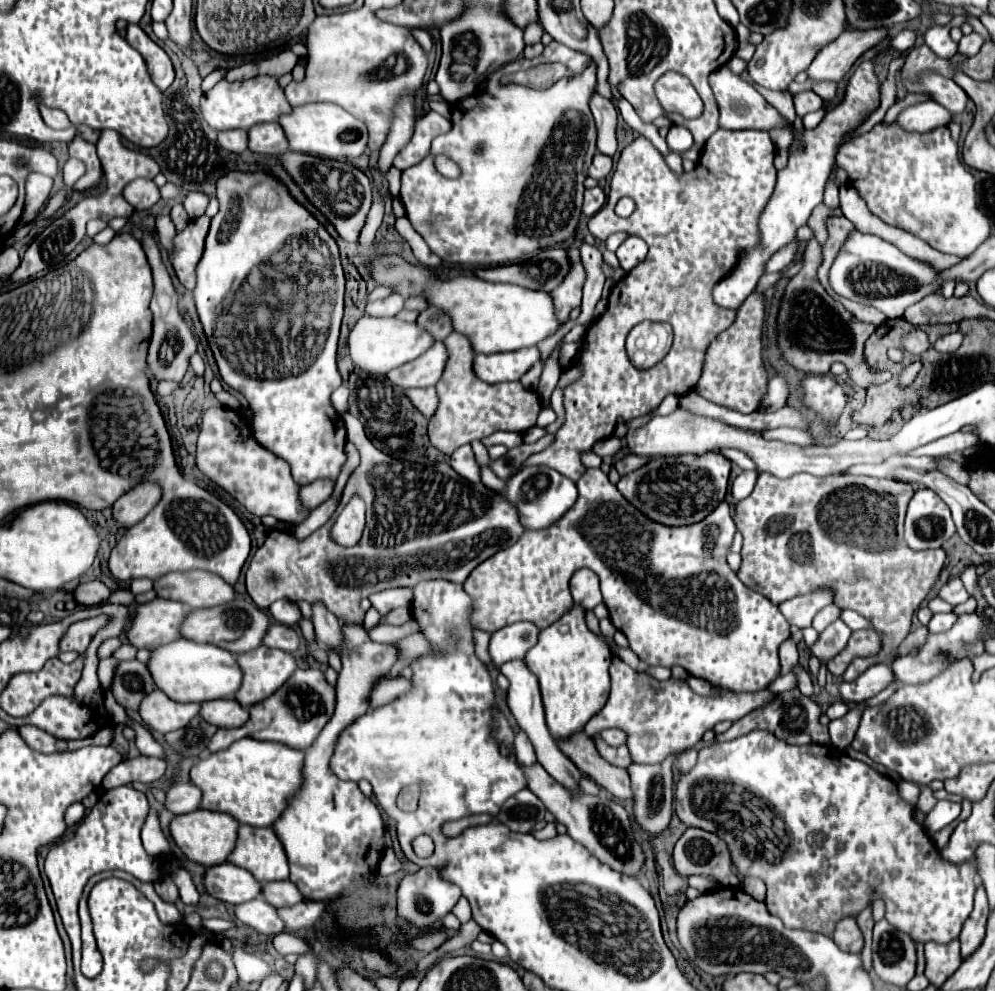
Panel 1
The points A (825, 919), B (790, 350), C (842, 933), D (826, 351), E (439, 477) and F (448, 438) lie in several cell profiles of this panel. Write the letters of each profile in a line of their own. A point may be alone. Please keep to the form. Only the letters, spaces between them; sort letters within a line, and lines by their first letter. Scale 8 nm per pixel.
A
B D
C
E
F

